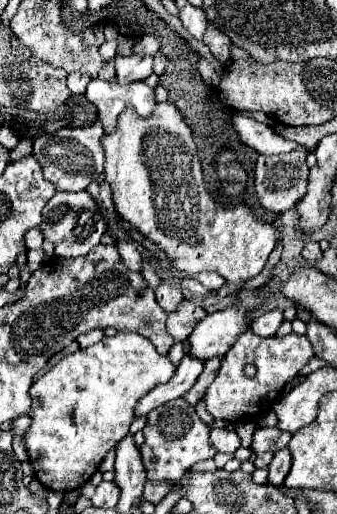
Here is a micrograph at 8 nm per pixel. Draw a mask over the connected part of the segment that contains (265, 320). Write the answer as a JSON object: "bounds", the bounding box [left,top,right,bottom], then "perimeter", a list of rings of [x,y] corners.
{"bounds":[251,309,283,337],"perimeter":[[[271,309],[251,323],[251,331],[259,337],[273,337],[277,333],[277,327],[281,325],[281,321],[283,321],[283,311]]]}

